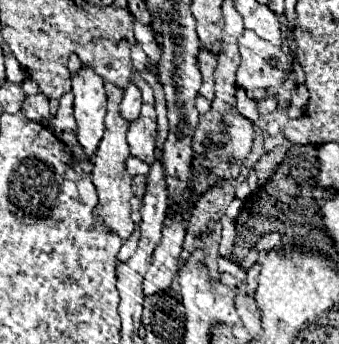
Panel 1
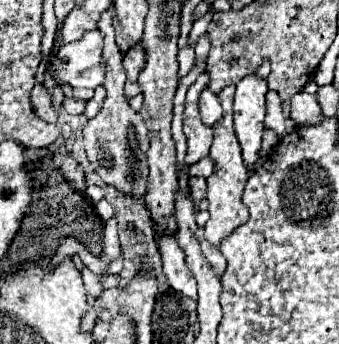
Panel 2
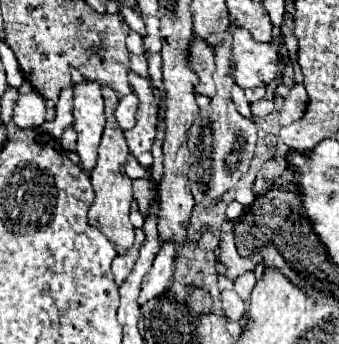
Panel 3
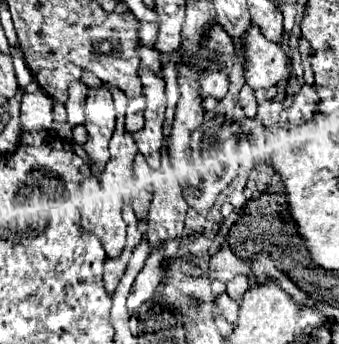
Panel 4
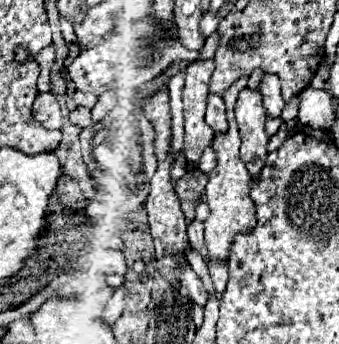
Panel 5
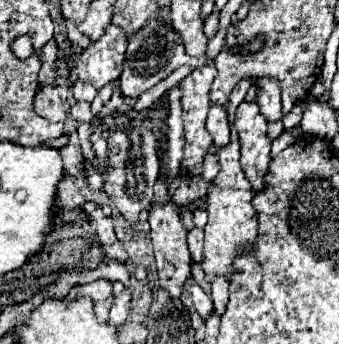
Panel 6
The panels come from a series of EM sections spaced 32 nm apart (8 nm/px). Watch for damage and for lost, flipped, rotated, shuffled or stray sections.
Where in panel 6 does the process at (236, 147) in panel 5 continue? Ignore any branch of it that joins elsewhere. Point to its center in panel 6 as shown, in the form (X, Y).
(233, 223)

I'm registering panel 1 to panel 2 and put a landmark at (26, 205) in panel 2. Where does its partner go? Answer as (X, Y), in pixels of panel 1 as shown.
(312, 205)

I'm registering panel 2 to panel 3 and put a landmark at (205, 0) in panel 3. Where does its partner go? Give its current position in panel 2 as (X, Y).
(133, 0)

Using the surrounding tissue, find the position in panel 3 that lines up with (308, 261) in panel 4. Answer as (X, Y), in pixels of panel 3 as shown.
(319, 262)

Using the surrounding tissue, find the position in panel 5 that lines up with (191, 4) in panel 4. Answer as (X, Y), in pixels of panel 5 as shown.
(170, 4)

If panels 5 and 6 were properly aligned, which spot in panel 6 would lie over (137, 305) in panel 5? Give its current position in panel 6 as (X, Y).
(137, 312)

